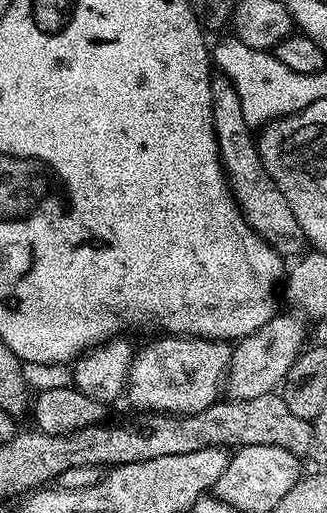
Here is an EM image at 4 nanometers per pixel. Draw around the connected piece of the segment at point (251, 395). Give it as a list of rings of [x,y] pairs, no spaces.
[[[276,313],[274,318],[267,319],[266,324],[259,326],[257,332],[234,343],[225,379],[225,394],[228,399],[257,400],[257,396],[276,393],[282,387],[289,368],[293,368],[305,349],[304,323],[294,313],[286,313]]]

